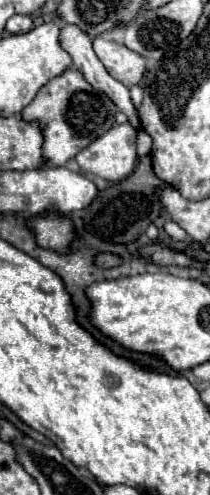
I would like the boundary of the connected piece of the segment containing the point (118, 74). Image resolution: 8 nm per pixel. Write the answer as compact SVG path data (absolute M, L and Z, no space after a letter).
M94 38L94 52L116 80L122 84L136 86L146 72L146 58L138 56L134 50L106 38Z

